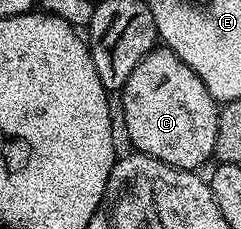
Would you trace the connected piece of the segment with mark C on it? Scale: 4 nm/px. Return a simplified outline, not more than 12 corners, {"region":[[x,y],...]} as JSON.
{"region":[[169,47],[120,98],[135,152],[193,172],[214,159],[219,104]]}

